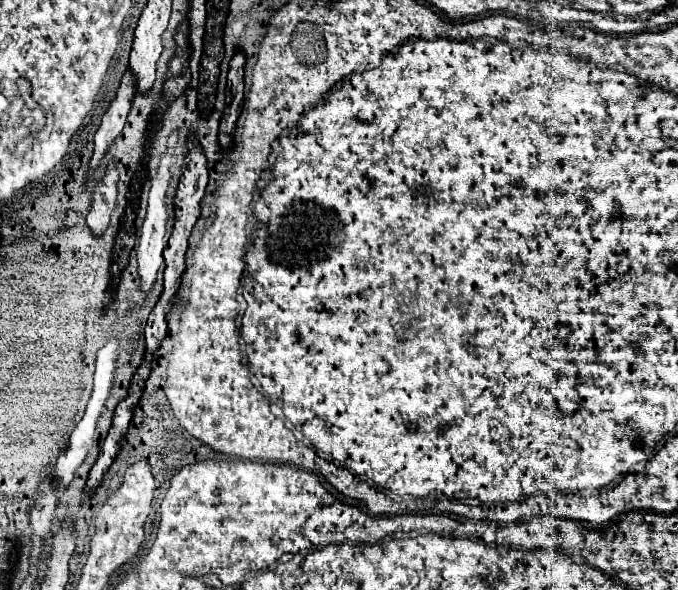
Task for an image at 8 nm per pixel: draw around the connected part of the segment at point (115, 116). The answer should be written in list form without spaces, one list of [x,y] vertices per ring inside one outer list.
[[[126,69],[126,73],[122,75],[122,83],[120,83],[120,89],[116,91],[116,97],[112,99],[108,111],[104,113],[102,117],[102,125],[100,129],[96,131],[96,145],[94,145],[94,155],[92,155],[92,161],[90,161],[90,171],[88,173],[94,173],[94,169],[98,167],[100,159],[104,157],[106,149],[114,143],[114,139],[120,135],[124,123],[126,123],[126,117],[130,113],[130,107],[132,107],[132,99],[138,91],[138,83],[134,79],[134,73],[130,69]]]

